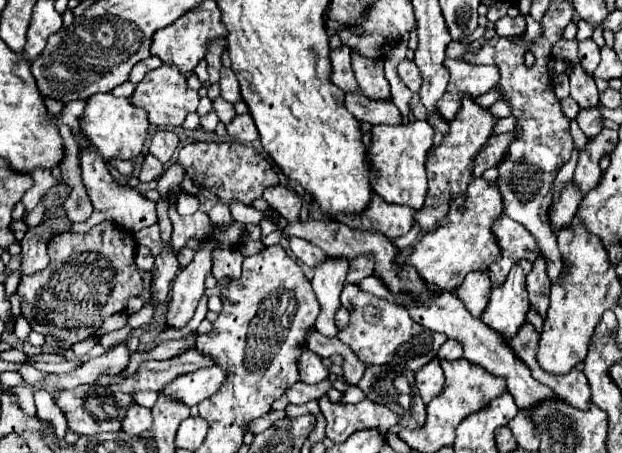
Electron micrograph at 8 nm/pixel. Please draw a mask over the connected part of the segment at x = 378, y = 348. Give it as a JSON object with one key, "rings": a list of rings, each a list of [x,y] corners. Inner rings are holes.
{"rings":[[[346,285],[342,289],[340,301],[350,311],[350,325],[342,329],[338,337],[366,365],[400,365],[418,371],[438,355],[440,345],[448,339],[446,335],[428,331],[426,327],[420,327],[416,321],[412,321],[406,307],[376,295],[368,295],[360,291],[358,285]]]}

